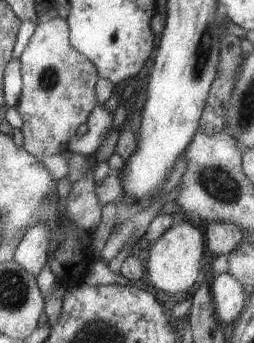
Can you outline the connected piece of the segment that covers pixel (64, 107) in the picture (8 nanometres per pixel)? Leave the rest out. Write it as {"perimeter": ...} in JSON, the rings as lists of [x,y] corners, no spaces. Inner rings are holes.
{"perimeter":[[[60,16],[47,23],[37,23],[34,34],[21,56],[22,89],[17,109],[23,119],[23,148],[34,157],[42,158],[66,152],[69,141],[76,135],[82,123],[87,123],[92,110],[99,104],[95,92],[99,73],[93,61],[72,47],[69,40],[70,28],[67,19]]]}

